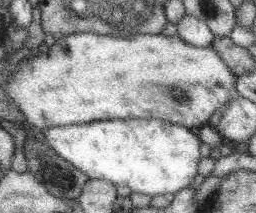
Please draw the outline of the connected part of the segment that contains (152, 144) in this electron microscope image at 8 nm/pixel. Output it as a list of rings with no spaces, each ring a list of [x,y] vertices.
[[[161,118],[110,119],[92,121],[89,124],[55,126],[47,128],[44,136],[45,143],[59,157],[66,159],[90,179],[102,179],[115,185],[126,185],[132,192],[151,197],[175,195],[183,187],[188,187],[193,177],[197,175],[197,159],[201,160],[200,137],[189,131],[187,126],[175,125]]]

